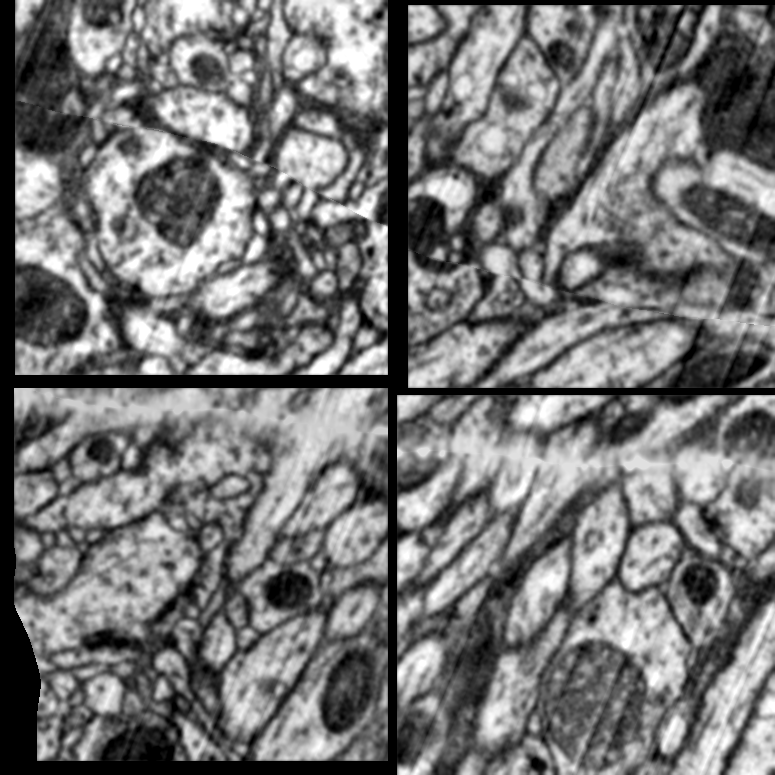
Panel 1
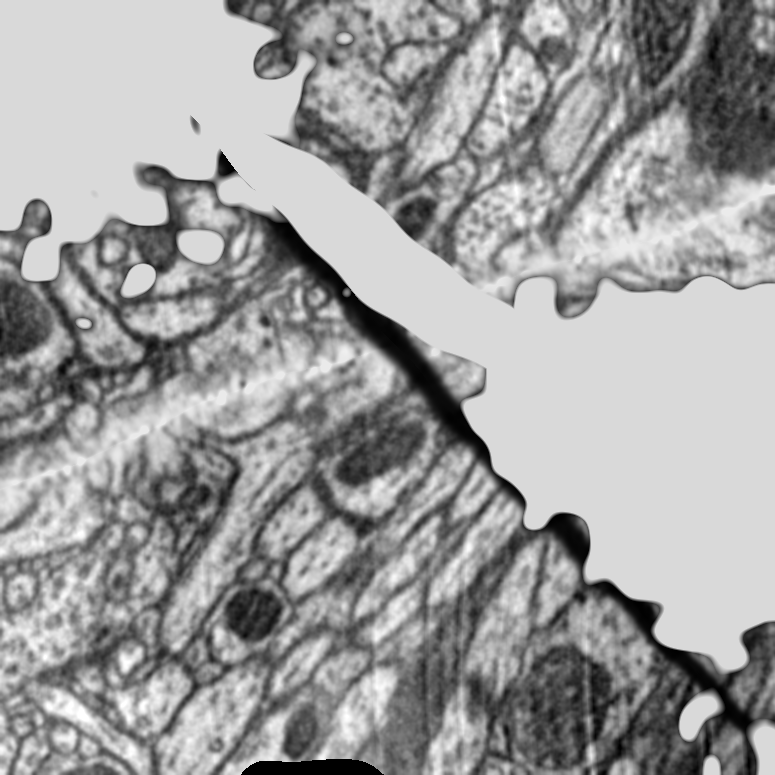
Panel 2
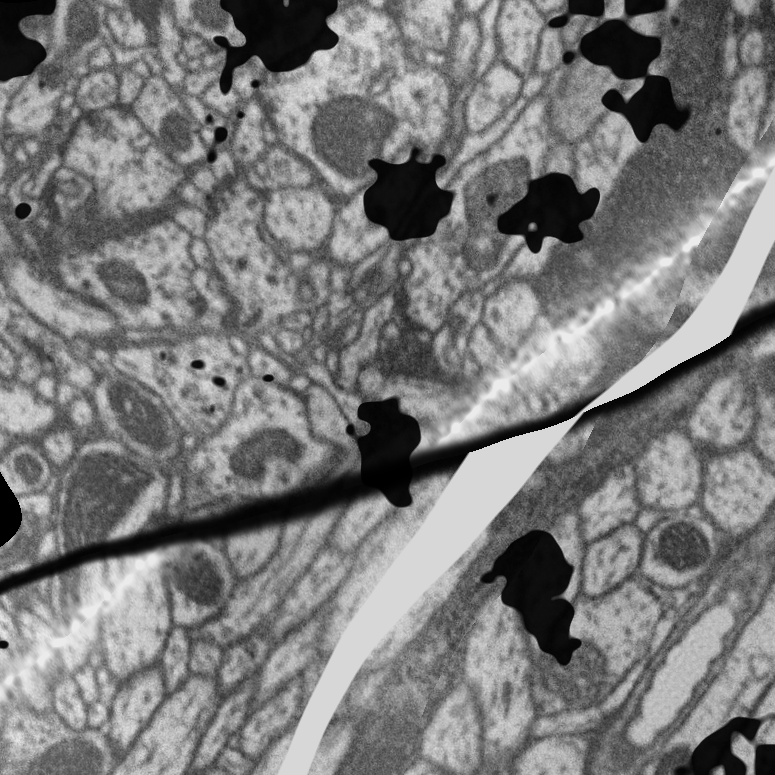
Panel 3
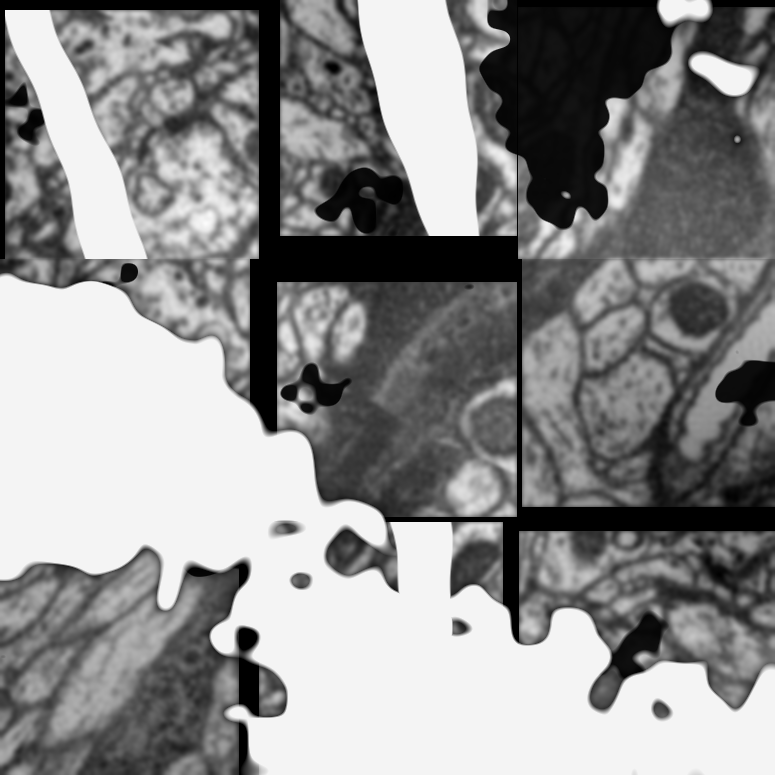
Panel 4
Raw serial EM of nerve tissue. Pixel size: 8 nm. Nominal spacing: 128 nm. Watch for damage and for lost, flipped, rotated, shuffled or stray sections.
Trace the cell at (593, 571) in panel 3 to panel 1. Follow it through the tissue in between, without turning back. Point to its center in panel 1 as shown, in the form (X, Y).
(654, 551)

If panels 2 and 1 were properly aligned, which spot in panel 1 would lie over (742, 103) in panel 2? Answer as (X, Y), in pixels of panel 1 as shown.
(740, 111)

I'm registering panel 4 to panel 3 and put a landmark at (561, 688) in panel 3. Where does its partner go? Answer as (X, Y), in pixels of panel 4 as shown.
(585, 450)

